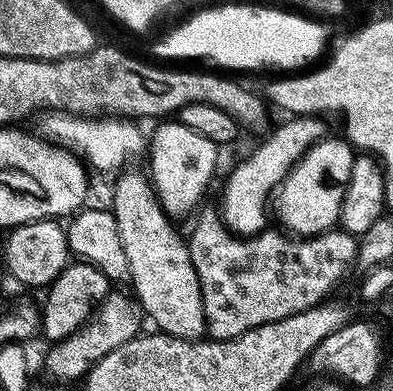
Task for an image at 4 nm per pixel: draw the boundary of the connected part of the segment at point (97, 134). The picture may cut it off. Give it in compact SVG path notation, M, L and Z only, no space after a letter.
M60 110L44 113L38 119L38 133L46 141L78 156L92 171L107 174L110 170L119 172L130 158L135 158L145 150L145 134L138 130L136 123L114 116L106 118L82 118L76 114L66 114Z

